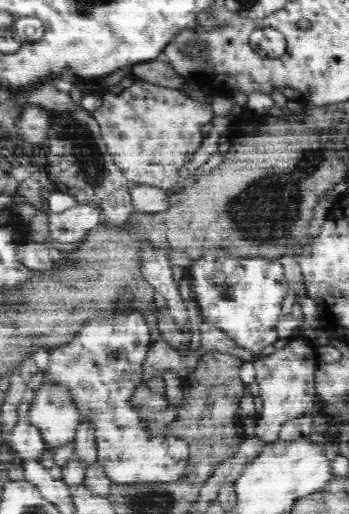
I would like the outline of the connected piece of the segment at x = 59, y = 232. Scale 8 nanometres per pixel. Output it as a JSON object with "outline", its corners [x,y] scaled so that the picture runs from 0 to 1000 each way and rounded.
{"outline":[[[223,395],[215,405],[169,414],[143,407],[132,411],[143,461],[169,473],[229,471],[258,446],[292,434],[284,407],[275,407],[261,395]]]}

